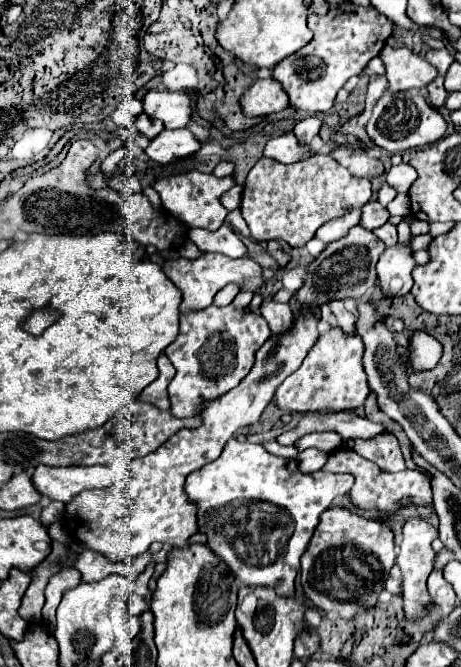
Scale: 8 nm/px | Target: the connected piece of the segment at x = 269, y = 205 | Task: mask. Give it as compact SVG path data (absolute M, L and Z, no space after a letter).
M311 156L293 164L281 164L273 158L261 158L247 174L241 212L255 240L283 240L291 248L305 246L319 226L347 212L361 210L371 198L371 182L349 174L331 156Z

